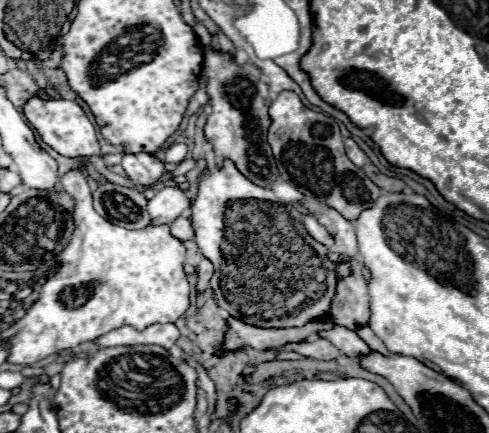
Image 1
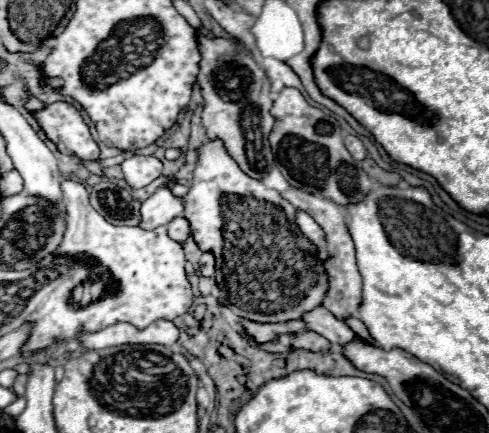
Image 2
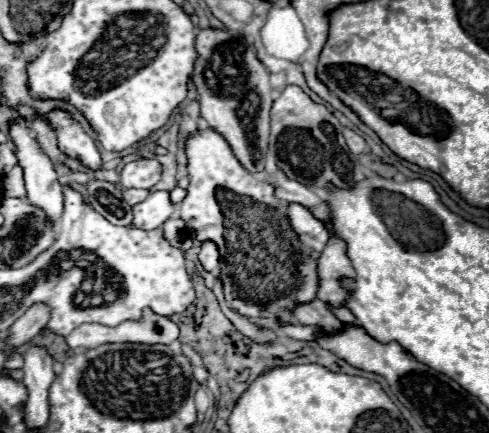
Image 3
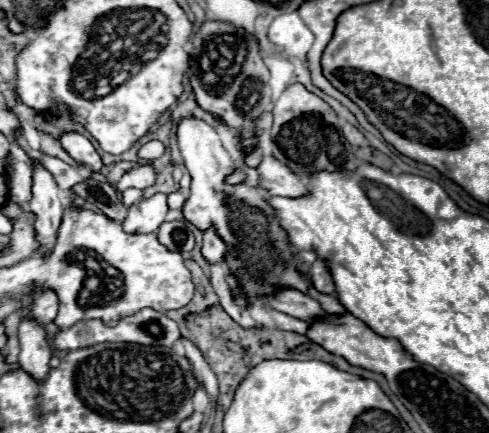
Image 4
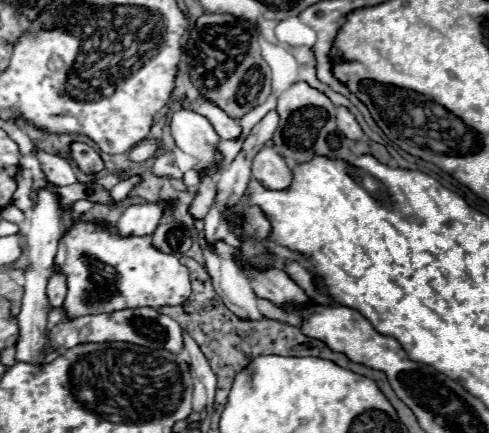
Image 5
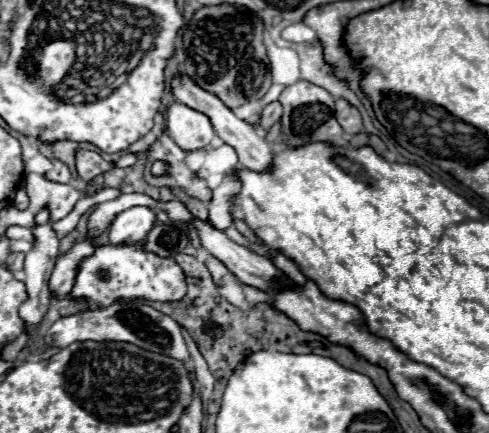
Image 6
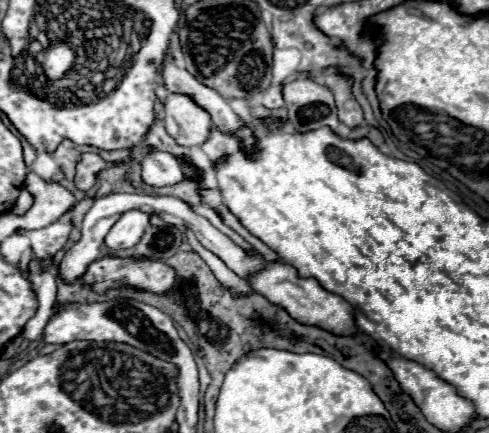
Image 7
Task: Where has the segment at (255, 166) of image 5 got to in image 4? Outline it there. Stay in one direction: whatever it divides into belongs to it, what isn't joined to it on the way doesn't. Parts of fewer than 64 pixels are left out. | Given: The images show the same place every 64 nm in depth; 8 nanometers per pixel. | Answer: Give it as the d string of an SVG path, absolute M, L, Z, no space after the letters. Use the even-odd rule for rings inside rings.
M264 156L256 166L256 172L256 184L274 196L302 196L306 192L304 182L274 156Z

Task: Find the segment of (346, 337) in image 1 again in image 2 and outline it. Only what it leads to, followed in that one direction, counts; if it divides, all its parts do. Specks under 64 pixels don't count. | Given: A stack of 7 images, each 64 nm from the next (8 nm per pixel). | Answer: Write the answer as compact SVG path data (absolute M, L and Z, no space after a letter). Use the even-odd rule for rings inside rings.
M316 306L314 310L302 314L302 322L306 322L306 328L310 328L310 330L322 334L324 338L328 338L334 346L346 344L354 336L354 332L346 326L346 322L338 320L324 306Z

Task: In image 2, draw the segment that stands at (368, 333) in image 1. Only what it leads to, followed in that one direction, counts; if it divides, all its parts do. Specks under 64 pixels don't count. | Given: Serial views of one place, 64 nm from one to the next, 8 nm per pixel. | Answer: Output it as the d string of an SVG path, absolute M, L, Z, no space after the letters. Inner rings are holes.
M348 316L344 322L346 322L346 324L348 324L348 326L350 326L350 328L352 328L352 330L358 334L358 336L364 336L364 340L368 340L370 344L376 344L376 340L374 340L374 338L368 334L366 326L362 324L362 320L358 320L358 318L354 318L354 316Z

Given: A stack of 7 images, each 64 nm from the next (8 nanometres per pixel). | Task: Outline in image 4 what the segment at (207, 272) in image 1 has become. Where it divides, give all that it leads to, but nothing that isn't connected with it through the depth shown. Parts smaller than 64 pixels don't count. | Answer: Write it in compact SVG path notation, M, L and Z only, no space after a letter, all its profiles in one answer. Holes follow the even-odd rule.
M210 226L206 228L204 232L204 246L202 246L202 256L208 260L208 262L220 262L222 256L226 252L226 244L224 240L216 234L216 228Z

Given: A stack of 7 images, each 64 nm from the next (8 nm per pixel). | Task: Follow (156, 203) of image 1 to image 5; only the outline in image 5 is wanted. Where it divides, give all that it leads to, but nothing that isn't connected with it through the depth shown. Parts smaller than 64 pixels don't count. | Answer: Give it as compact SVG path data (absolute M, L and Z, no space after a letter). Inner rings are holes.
M144 202L144 204L134 204L128 206L120 220L116 222L116 232L120 236L146 236L152 234L162 218L164 212L164 204L152 204L152 202Z

